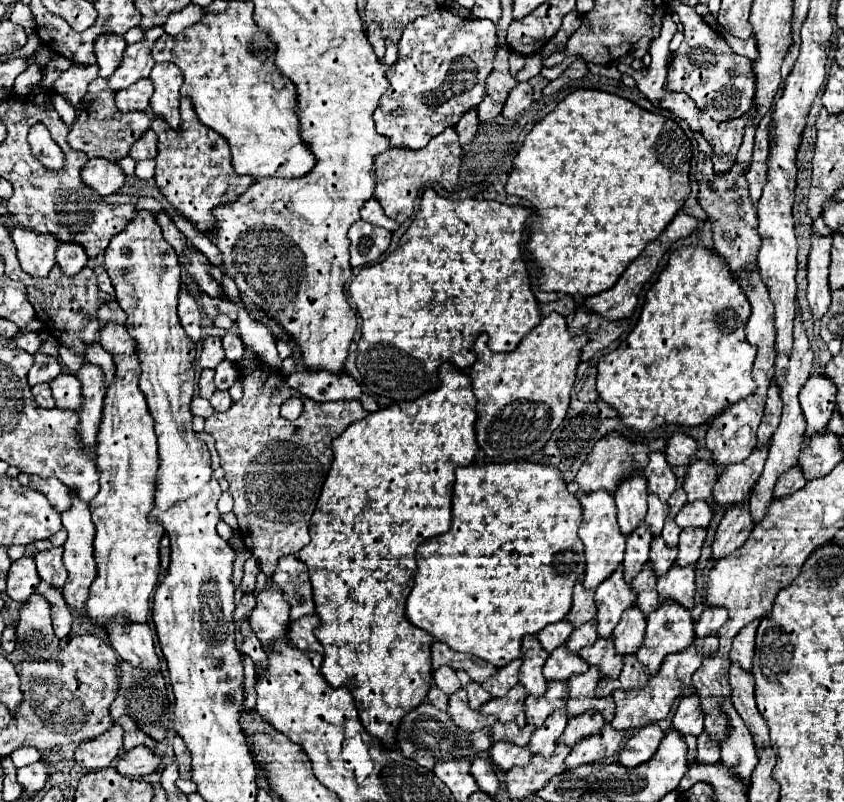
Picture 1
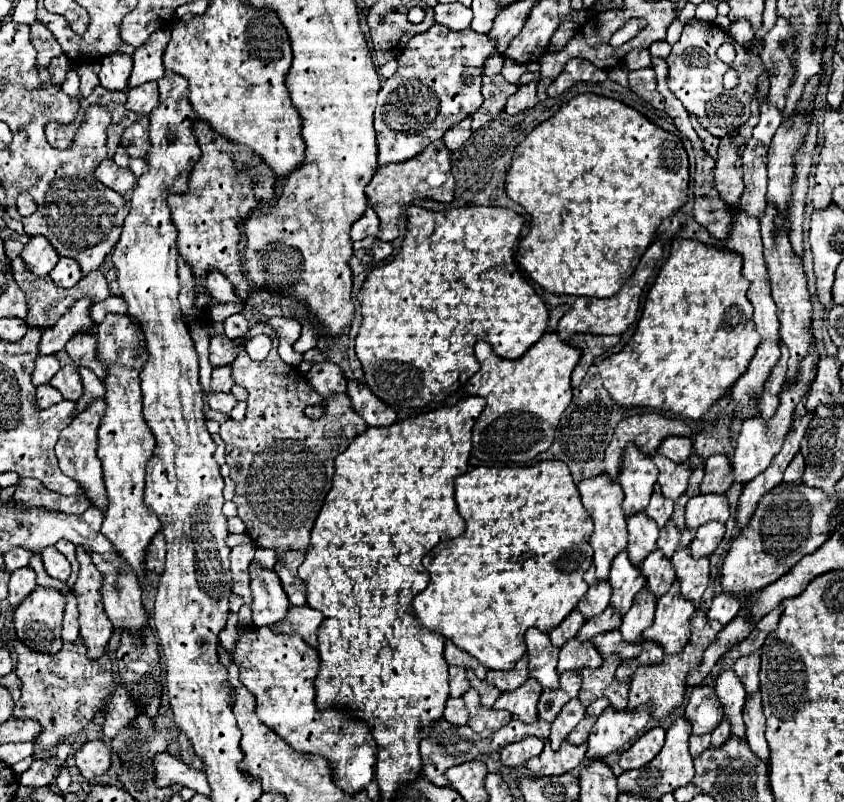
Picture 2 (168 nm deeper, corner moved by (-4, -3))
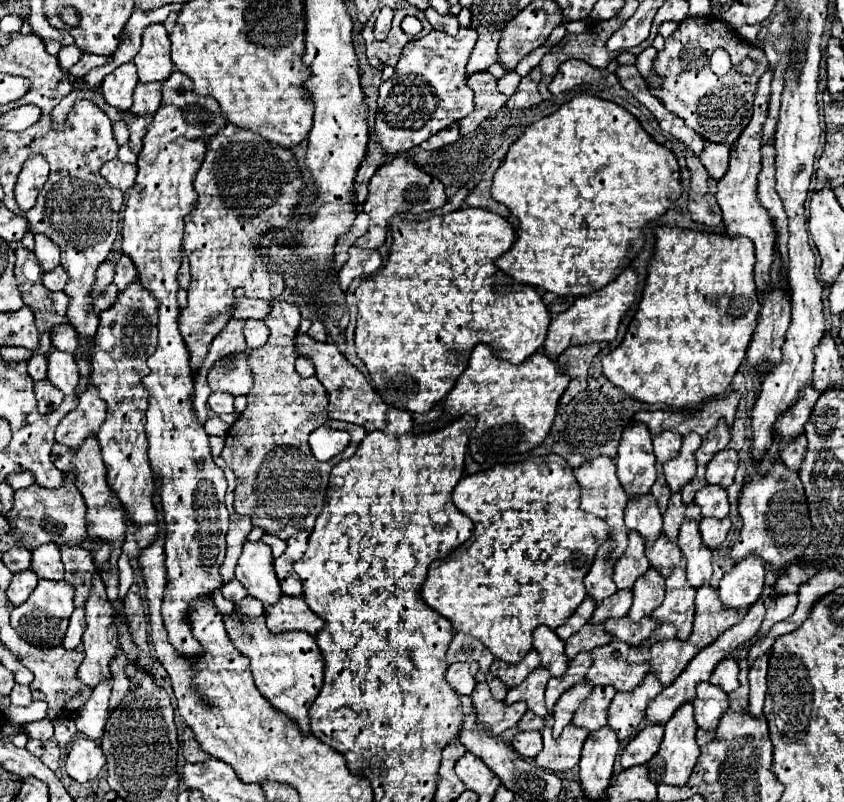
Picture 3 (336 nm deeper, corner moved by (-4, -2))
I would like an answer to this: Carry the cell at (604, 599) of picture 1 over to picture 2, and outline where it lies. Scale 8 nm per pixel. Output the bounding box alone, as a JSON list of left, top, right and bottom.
[609,552,645,614]

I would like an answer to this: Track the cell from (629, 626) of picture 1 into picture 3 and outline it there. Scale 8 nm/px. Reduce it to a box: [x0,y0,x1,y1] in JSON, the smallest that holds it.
[627,569,665,623]

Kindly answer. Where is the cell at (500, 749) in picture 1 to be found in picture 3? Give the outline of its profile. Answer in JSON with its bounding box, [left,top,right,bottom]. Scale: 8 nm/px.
[511,731,541,759]

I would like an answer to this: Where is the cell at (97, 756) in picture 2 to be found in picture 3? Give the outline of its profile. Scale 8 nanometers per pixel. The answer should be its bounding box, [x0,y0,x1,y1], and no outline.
[65,737,105,783]

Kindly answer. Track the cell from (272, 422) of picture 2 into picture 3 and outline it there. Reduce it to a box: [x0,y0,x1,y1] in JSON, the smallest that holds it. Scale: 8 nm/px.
[221,301,365,541]

